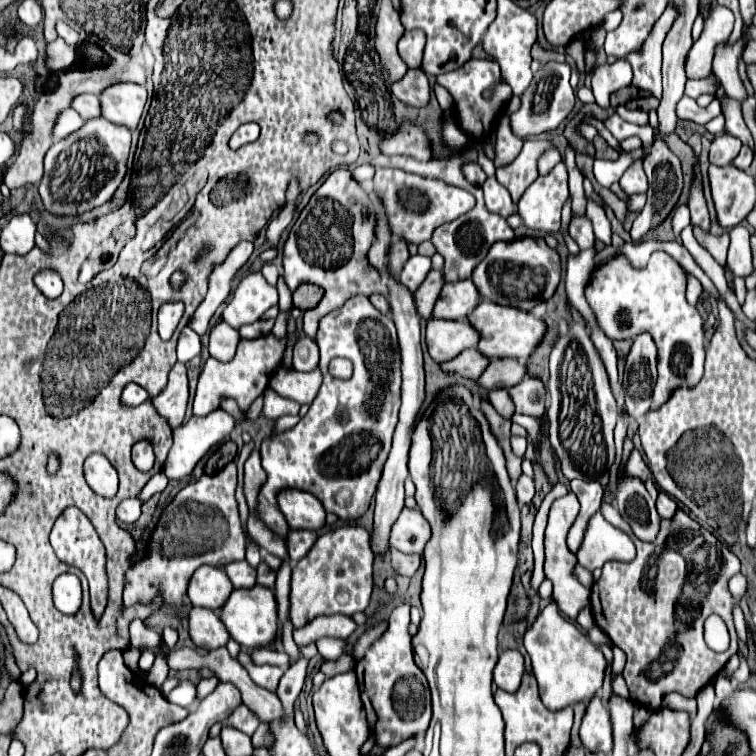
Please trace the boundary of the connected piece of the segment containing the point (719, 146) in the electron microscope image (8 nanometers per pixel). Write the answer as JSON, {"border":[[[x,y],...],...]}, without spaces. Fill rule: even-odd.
{"border":[[[718,134],[712,140],[710,146],[710,164],[714,166],[728,166],[732,164],[732,158],[736,158],[736,154],[740,152],[742,142],[730,134]]]}

